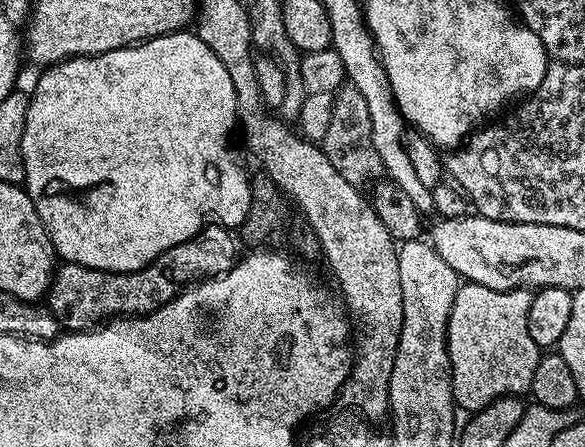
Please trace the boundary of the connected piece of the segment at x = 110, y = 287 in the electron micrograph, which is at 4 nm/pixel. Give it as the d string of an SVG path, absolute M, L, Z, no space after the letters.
M207 225L188 241L168 249L159 259L132 273L112 273L63 262L50 280L48 309L67 332L85 331L119 317L151 315L187 287L232 270L240 258L238 247L239 240L231 228Z

